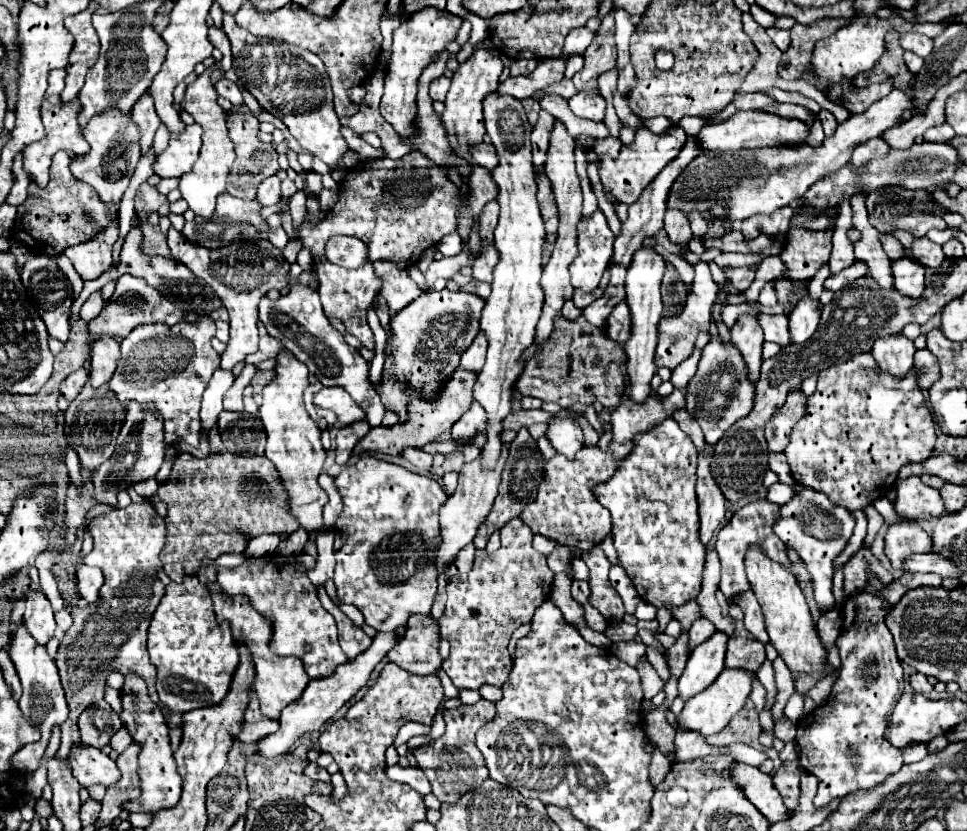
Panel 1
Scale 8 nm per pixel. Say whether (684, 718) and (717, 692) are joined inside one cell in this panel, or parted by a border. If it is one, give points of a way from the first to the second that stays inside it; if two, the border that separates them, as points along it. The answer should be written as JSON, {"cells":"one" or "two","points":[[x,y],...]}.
{"cells":"one","points":[[707,712]]}

